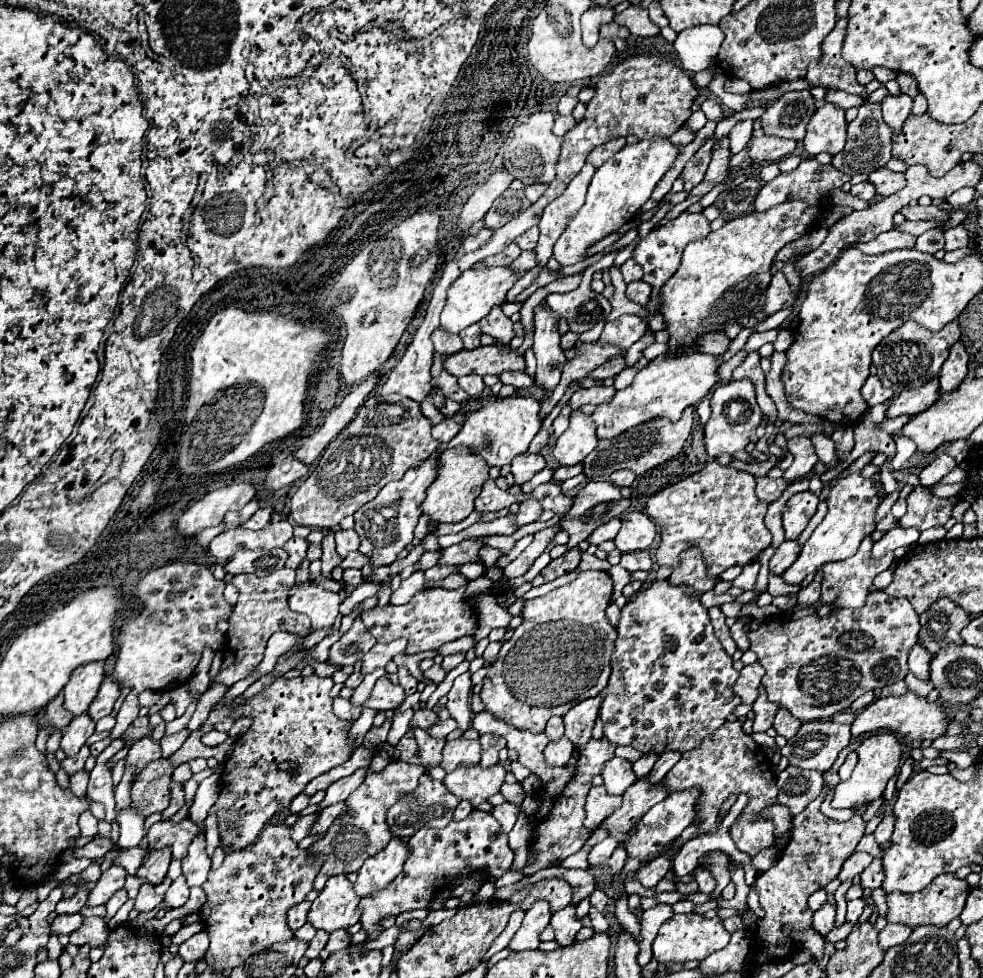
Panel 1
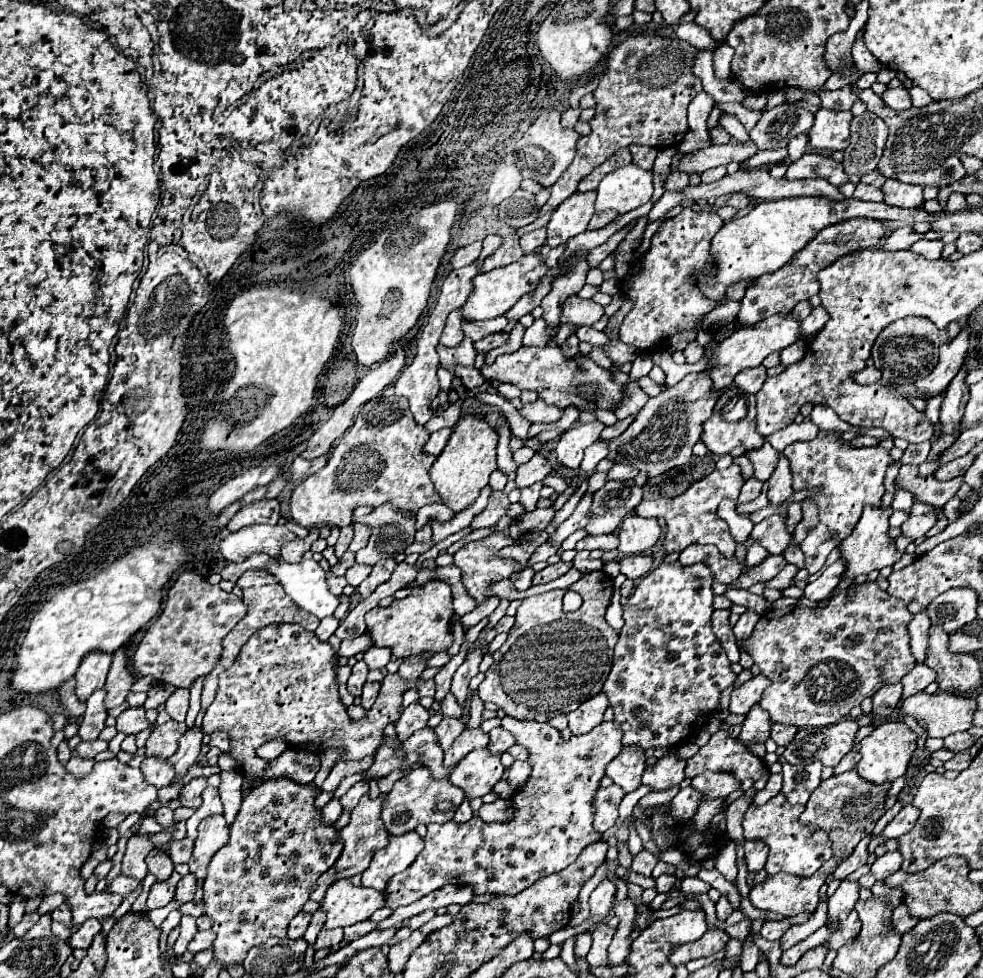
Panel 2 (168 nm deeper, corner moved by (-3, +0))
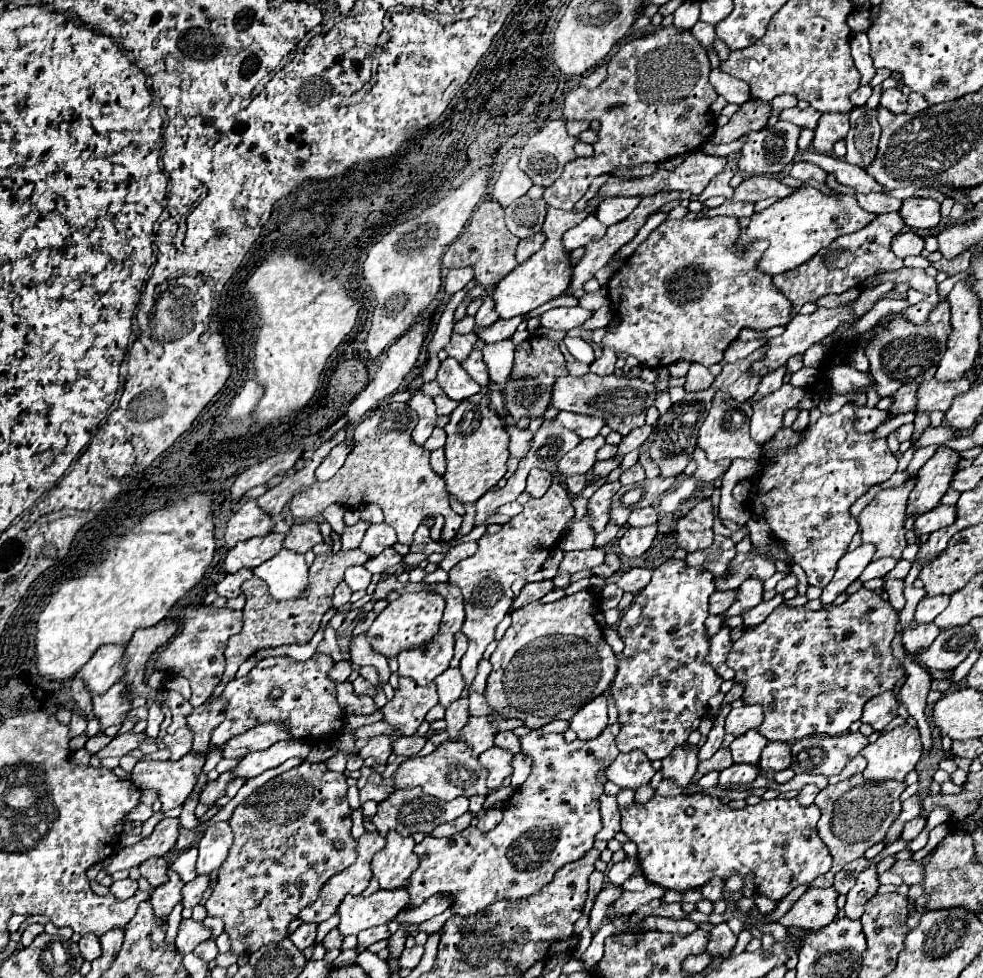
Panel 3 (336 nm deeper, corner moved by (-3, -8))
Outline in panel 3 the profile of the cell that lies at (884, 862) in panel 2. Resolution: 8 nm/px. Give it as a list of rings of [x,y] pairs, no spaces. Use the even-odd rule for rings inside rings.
[[[904,860],[904,862],[894,862],[890,866],[890,872],[892,874],[898,874],[902,878],[904,884],[912,886],[912,884],[920,884],[922,882],[922,876],[924,876],[924,870],[920,866],[920,862],[914,862],[914,860]]]

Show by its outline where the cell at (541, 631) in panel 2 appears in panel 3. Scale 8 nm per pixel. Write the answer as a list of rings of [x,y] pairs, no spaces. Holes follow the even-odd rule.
[[[582,590],[556,602],[532,602],[530,606],[512,612],[512,626],[506,630],[504,638],[498,642],[498,648],[490,656],[492,672],[484,690],[484,698],[496,714],[522,720],[526,728],[538,730],[558,718],[570,720],[586,702],[598,698],[610,688],[616,676],[618,660],[596,622],[594,612],[600,610],[598,602],[600,598],[596,596],[596,592]]]

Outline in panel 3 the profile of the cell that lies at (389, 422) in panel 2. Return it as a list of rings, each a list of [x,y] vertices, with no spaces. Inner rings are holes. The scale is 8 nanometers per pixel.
[[[392,402],[370,412],[354,428],[354,446],[346,456],[344,466],[328,482],[314,482],[308,490],[294,496],[290,502],[292,516],[300,522],[306,522],[318,518],[332,504],[340,504],[346,508],[360,508],[360,504],[378,504],[384,512],[384,522],[396,530],[400,544],[410,546],[418,524],[424,516],[430,514],[444,516],[444,540],[452,540],[462,524],[462,516],[458,516],[450,508],[444,480],[430,468],[430,452],[424,446],[414,444],[410,436],[414,426],[416,414],[406,404]]]

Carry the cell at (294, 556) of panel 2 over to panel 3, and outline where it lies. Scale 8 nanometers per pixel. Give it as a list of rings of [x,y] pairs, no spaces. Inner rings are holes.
[[[308,520],[302,524],[294,524],[290,534],[286,534],[284,540],[284,548],[294,550],[296,554],[306,554],[308,550],[312,550],[318,542],[322,542],[322,534],[320,534],[320,526],[316,520]]]

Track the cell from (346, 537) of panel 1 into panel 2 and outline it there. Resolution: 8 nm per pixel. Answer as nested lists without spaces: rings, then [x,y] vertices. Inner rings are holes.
[[[354,524],[354,540],[352,540],[352,544],[350,544],[348,550],[352,550],[352,552],[362,550],[368,544],[368,538],[370,538],[370,526],[366,526],[366,524]]]

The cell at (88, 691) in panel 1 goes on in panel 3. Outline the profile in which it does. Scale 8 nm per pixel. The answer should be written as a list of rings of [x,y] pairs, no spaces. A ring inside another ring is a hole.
[[[100,646],[94,652],[94,658],[90,658],[86,666],[82,666],[78,676],[84,680],[92,696],[106,692],[114,682],[118,682],[118,678],[122,676],[122,654],[122,646]]]

